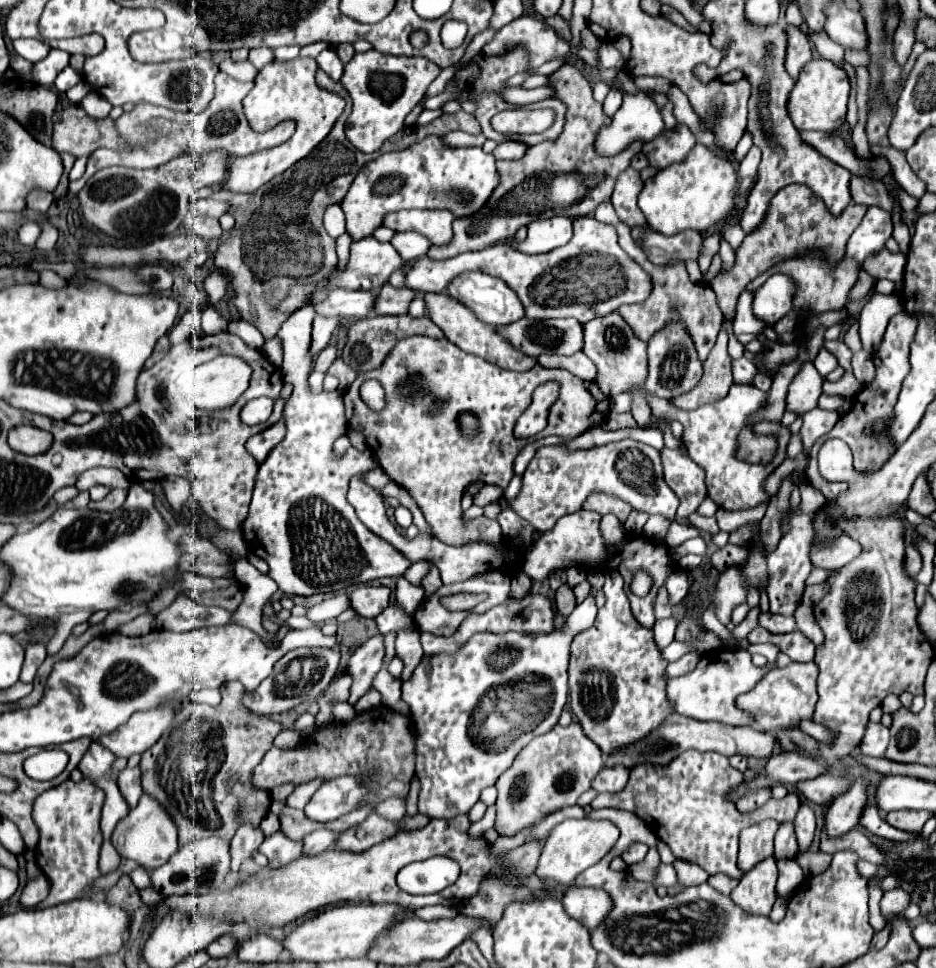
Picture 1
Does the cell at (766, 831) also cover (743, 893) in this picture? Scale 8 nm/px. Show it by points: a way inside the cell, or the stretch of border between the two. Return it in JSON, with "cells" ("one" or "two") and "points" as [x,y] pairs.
{"cells":"two","points":[[743,873],[749,872],[756,864],[758,864],[758,862],[761,862],[762,860],[765,860],[769,857],[773,857]]}

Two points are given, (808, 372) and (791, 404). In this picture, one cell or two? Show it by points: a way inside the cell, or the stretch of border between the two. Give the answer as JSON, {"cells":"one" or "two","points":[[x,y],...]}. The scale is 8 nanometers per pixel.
{"cells":"one","points":[[803,388]]}

